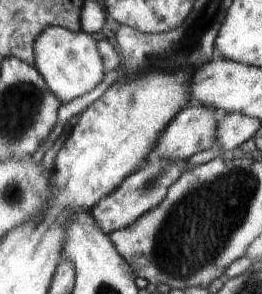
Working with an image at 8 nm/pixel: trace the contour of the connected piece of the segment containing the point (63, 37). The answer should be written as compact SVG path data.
M61 26L46 27L35 39L33 53L35 69L47 83L51 94L55 95L61 104L89 93L101 83L103 75L106 74L103 59L97 51L97 41L83 30L73 32Z

